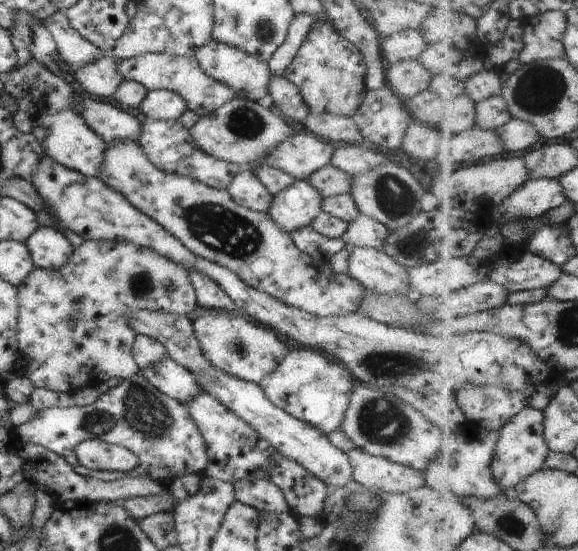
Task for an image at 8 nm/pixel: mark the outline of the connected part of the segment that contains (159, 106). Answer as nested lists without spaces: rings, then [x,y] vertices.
[[[150,90],[139,105],[141,115],[152,120],[178,120],[187,110],[184,99],[166,90]]]

